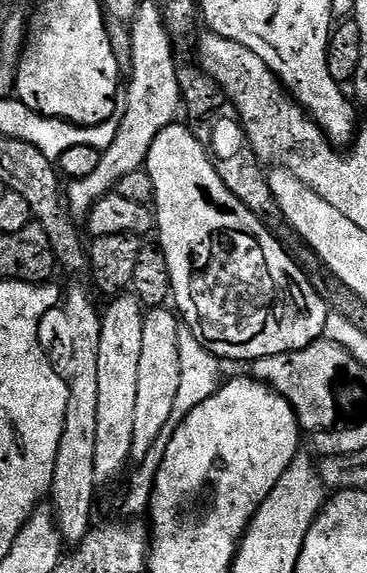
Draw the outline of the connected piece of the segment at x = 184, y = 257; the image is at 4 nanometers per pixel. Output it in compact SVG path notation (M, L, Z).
M176 122L174 124L170 124L169 126L165 126L165 130L161 130L161 134L157 134L157 139L153 141L153 146L149 150L149 154L147 155L147 163L145 165L146 172L153 180L153 188L155 190L155 199L153 201L153 220L157 225L157 232L159 228L159 240L157 240L157 247L160 248L165 254L165 262L169 262L169 278L171 279L171 294L173 297L173 304L177 309L178 315L181 317L182 323L191 329L192 334L200 340L200 342L208 349L208 351L212 353L212 355L218 357L219 360L223 362L226 362L226 360L248 360L248 362L254 362L256 360L260 360L261 358L265 358L266 356L272 356L273 354L285 354L286 352L301 350L305 346L309 346L314 340L320 339L320 337L323 335L323 331L325 330L326 316L329 311L328 301L324 299L323 296L319 297L318 290L315 289L309 281L307 281L306 274L303 273L297 265L295 265L294 258L291 257L285 249L283 249L283 244L281 241L279 241L280 237L276 235L276 233L270 232L267 227L265 227L264 224L257 218L257 214L253 214L253 210L246 208L246 206L243 205L241 201L231 193L229 186L225 186L225 182L221 182L221 174L217 174L212 153L210 151L207 153L206 146L203 145L202 142L194 136L196 133L192 131L190 127L188 128L189 129L187 129L186 126L182 124L182 122Z

